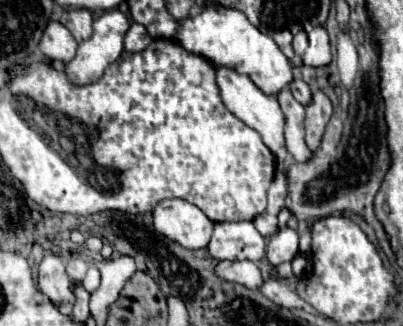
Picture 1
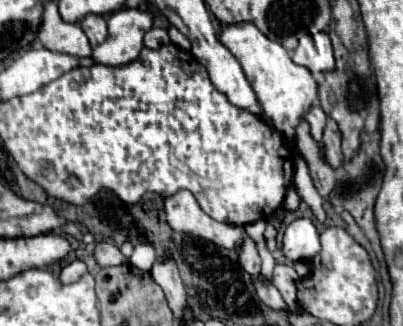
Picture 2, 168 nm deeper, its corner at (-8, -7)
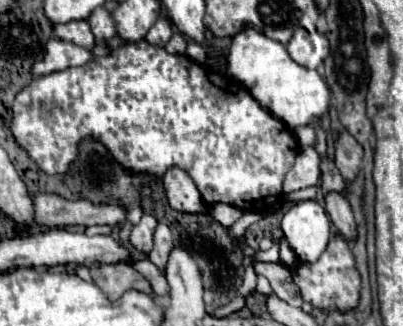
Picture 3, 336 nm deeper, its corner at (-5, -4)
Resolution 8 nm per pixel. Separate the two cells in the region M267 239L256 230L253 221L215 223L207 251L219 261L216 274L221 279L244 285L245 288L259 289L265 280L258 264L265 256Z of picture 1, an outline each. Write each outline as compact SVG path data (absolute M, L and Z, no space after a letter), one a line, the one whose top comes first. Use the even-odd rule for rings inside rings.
M253 221L223 222L215 223L211 240L209 240L207 251L216 261L251 260L258 262L265 256L267 239L256 230Z
M221 260L215 271L221 279L244 285L245 288L259 289L265 282L259 265L251 260Z

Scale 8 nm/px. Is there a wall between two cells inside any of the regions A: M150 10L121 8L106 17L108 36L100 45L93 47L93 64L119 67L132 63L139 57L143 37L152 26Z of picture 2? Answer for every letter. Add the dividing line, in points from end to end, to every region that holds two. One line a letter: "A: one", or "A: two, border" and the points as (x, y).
A: one

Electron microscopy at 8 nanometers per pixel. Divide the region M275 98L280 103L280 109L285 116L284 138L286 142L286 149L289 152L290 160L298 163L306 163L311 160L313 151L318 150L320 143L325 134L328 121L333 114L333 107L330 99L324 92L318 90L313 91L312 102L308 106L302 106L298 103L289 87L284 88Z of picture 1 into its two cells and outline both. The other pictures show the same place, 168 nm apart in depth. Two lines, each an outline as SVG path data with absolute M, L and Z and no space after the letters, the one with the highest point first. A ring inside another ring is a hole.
M289 87L278 92L275 98L285 116L284 138L290 160L306 163L311 160L313 151L305 142L305 106L295 100Z
M320 90L313 91L311 104L305 106L305 142L310 150L316 151L320 147L332 114L333 107L328 96Z

